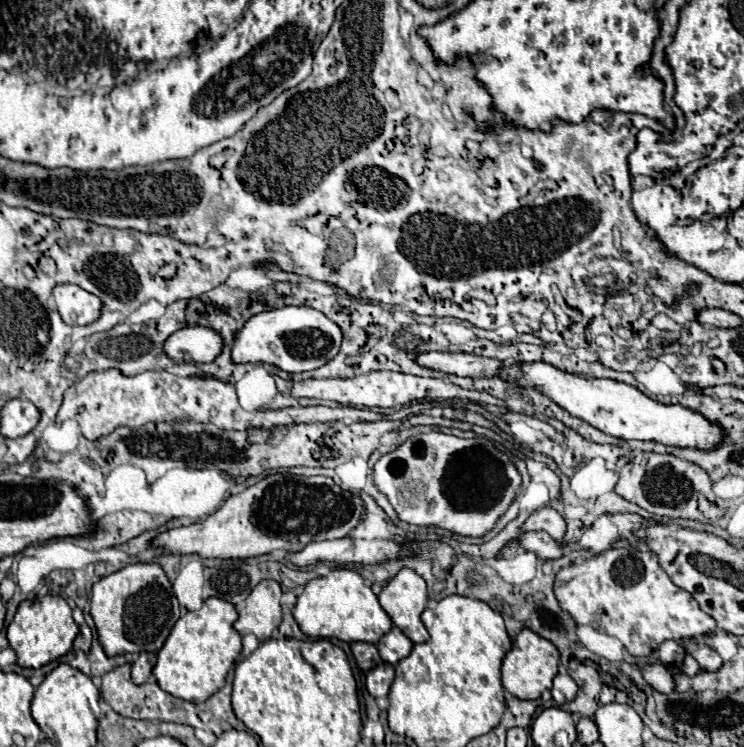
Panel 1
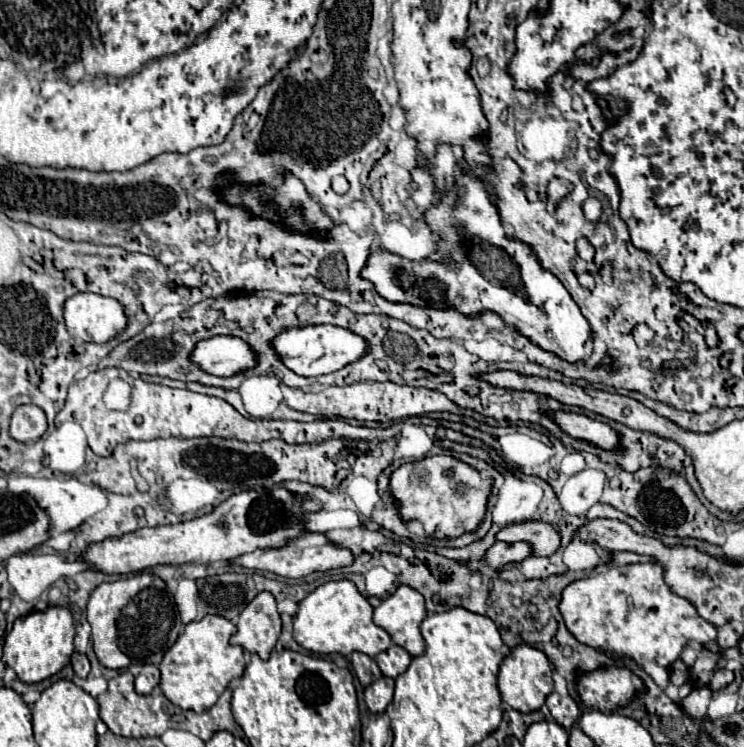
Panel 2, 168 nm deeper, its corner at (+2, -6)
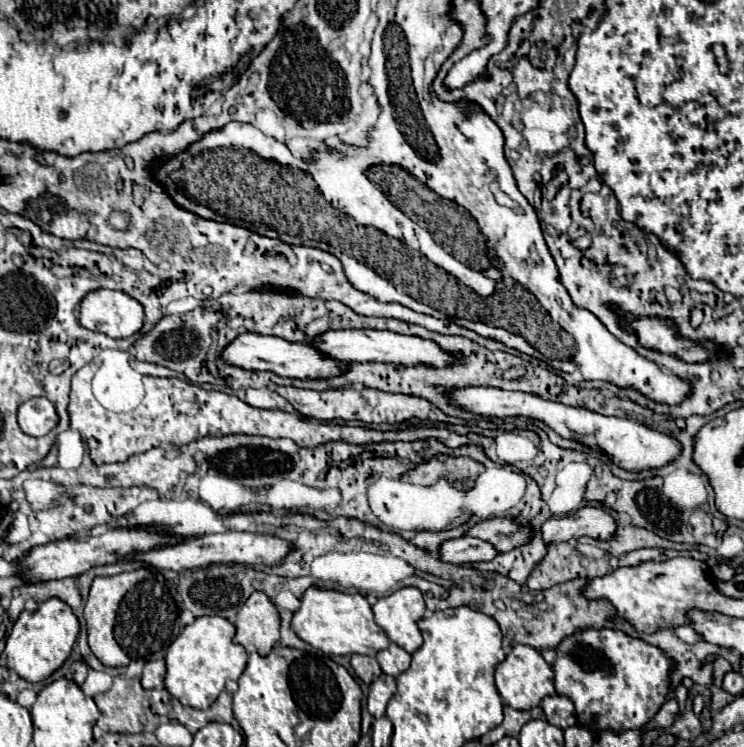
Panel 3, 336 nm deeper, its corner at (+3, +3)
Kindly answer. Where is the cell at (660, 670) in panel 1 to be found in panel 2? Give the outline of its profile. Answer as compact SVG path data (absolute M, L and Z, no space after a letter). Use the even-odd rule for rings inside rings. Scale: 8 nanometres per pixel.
M696 687L682 699L680 709L686 715L696 715L698 719L702 719L706 715L706 707L710 703L710 697L712 697L712 691L708 687Z

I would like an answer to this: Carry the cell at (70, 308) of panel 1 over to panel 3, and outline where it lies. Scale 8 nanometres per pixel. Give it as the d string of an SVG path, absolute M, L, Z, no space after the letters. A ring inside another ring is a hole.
M95 290L85 296L79 308L81 326L103 332L111 338L129 338L143 328L143 306L119 290Z

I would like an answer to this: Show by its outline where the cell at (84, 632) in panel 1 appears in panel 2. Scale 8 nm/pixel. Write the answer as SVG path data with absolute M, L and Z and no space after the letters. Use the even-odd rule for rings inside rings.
M73 653L70 659L70 664L73 668L75 675L80 675L80 677L86 677L90 673L91 665L86 655L79 655ZM84 669L84 671L82 671Z

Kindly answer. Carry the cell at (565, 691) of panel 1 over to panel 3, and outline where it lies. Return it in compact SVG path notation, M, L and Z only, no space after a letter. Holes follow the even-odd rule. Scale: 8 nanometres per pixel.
M559 694L547 696L541 702L541 708L545 712L547 722L561 728L561 730L577 724L577 718L575 718L575 712L573 712L573 702L567 696L559 696Z

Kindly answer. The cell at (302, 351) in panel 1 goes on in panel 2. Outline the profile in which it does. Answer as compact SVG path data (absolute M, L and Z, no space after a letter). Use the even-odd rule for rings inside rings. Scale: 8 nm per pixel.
M336 325L290 327L290 329L284 329L282 333L278 333L270 341L270 347L280 357L284 367L288 367L290 371L294 371L296 375L302 375L302 377L318 377L318 375L334 373L334 371L346 367L348 363L356 361L358 357L362 357L368 349L368 345L362 337L358 337L356 333L352 333L344 327L336 327Z

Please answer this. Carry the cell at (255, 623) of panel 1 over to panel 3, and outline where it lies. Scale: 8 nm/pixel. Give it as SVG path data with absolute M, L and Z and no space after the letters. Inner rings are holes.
M253 592L237 614L235 628L235 644L245 646L249 652L255 650L259 656L267 656L279 642L279 612L263 592Z

